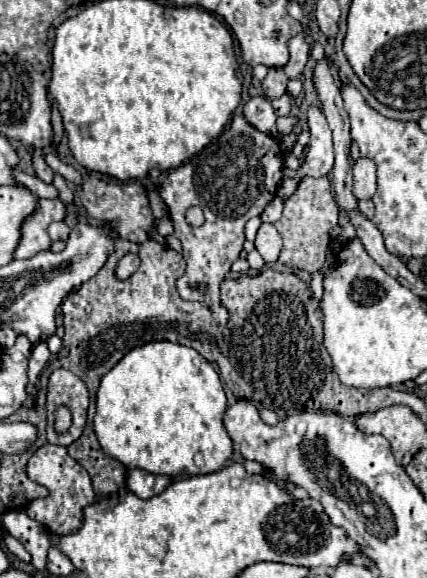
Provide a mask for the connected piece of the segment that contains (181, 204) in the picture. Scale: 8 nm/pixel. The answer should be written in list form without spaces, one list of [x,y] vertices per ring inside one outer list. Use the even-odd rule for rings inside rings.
[[[237,112],[229,128],[225,128],[217,140],[169,172],[161,184],[161,196],[175,226],[173,234],[181,240],[187,262],[185,274],[177,280],[177,292],[185,300],[205,302],[213,310],[213,316],[219,324],[227,322],[229,318],[227,310],[219,304],[219,284],[243,250],[243,228],[249,218],[261,216],[265,206],[275,198],[281,180],[283,152],[277,140],[259,132],[241,112]],[[189,206],[203,208],[205,224],[201,228],[187,224],[185,212]]]

